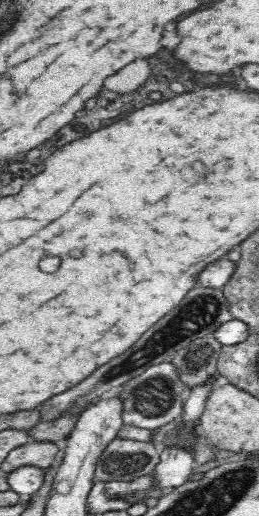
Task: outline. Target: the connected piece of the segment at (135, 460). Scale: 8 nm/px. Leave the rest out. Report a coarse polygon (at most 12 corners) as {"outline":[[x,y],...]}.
{"outline":[[114,438],[93,482],[148,476],[160,458],[149,441]]}

